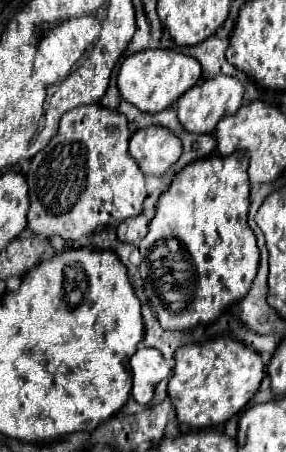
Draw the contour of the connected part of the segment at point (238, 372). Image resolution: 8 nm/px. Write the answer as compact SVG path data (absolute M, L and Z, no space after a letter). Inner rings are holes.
M228 331L208 343L180 347L174 361L176 365L168 381L168 395L180 425L198 429L218 427L238 415L260 389L260 381L264 377L264 363L260 355Z

